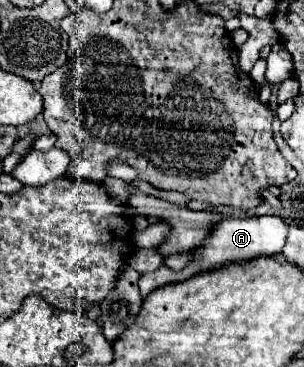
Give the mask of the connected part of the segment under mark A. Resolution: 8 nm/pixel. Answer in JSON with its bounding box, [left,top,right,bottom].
[139,215,287,297]

